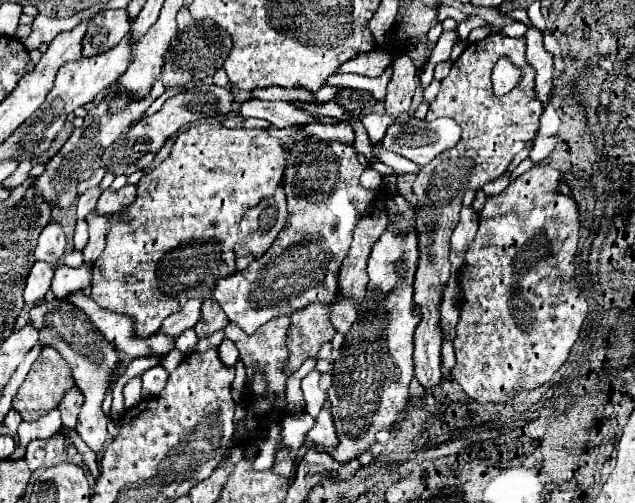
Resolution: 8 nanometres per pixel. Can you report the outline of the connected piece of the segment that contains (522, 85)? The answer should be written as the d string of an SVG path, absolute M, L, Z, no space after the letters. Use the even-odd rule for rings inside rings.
M503 33L489 35L481 41L469 43L461 57L453 63L451 73L441 81L441 91L431 101L425 121L449 117L461 127L461 139L455 147L437 155L429 165L421 167L413 181L419 261L413 281L415 313L421 317L415 329L415 377L429 389L441 379L441 297L451 273L449 239L455 229L459 211L463 207L463 193L467 189L481 189L485 183L503 175L513 157L531 145L543 103L535 93L535 71L525 59L525 39L511 39ZM499 59L509 59L519 71L521 81L503 97L495 97L491 89L491 71Z

